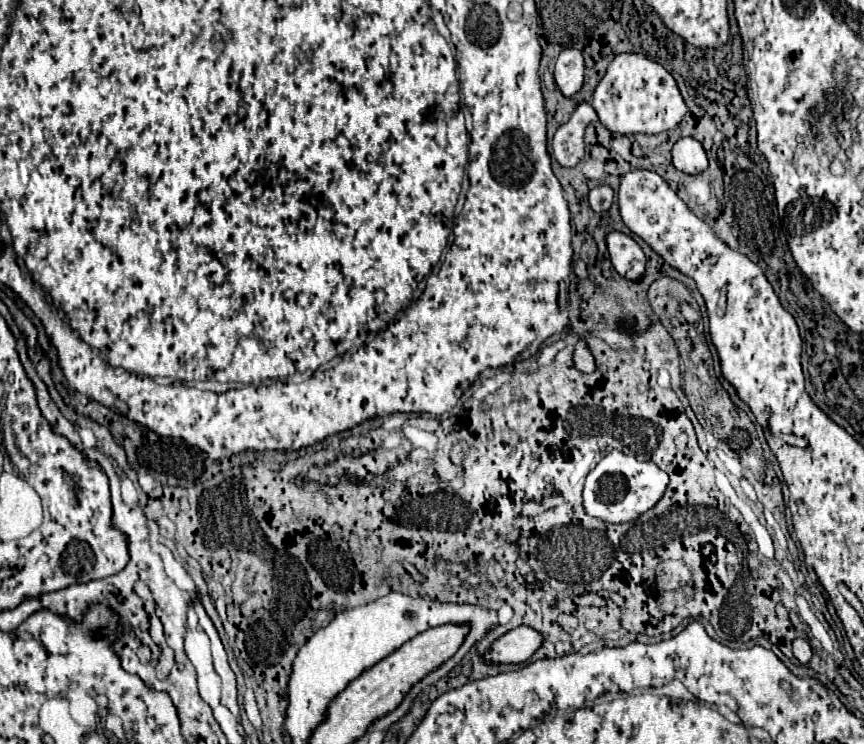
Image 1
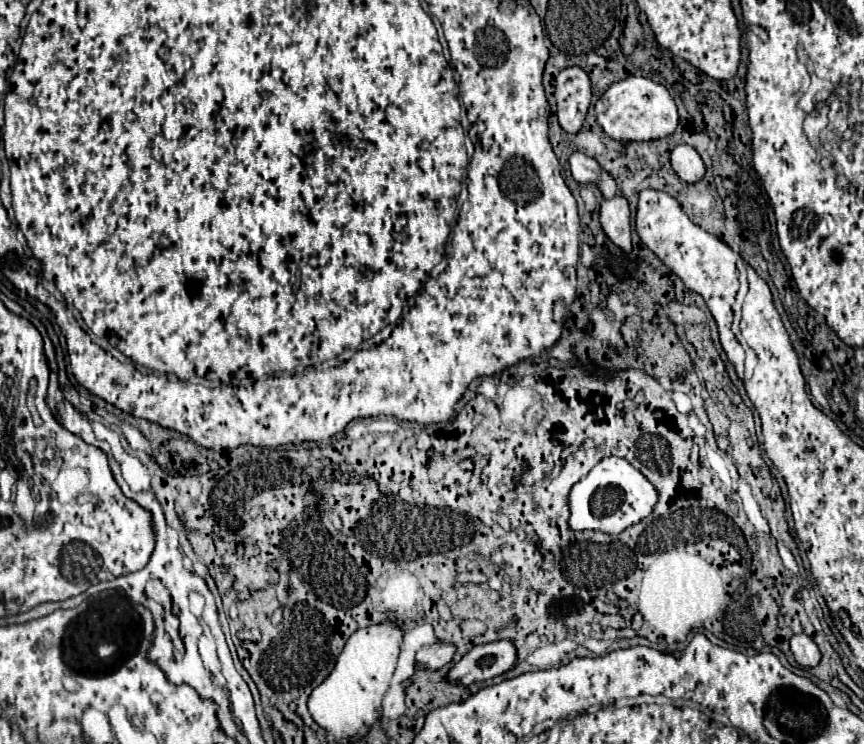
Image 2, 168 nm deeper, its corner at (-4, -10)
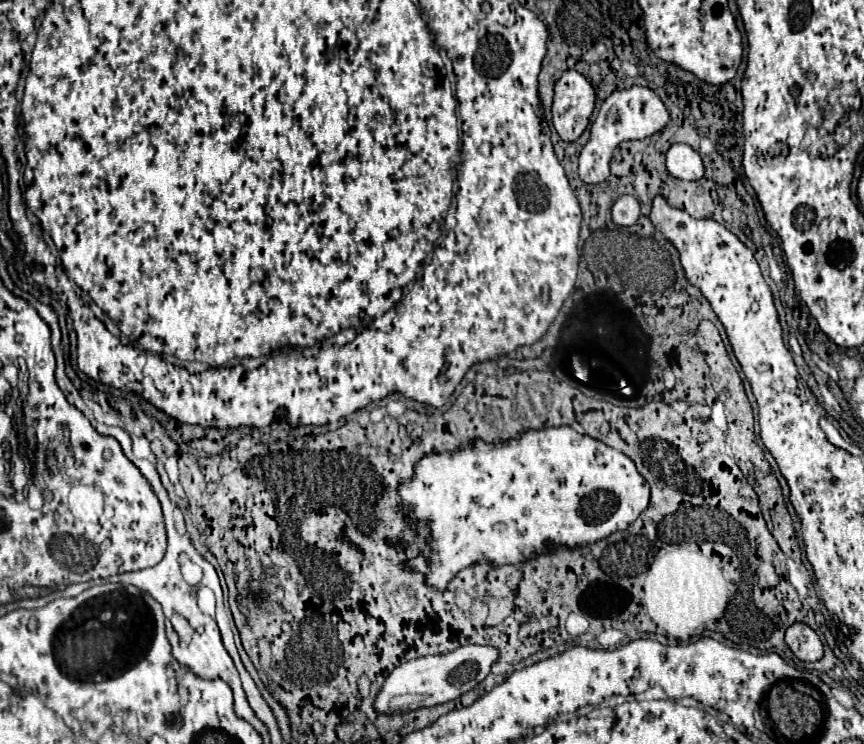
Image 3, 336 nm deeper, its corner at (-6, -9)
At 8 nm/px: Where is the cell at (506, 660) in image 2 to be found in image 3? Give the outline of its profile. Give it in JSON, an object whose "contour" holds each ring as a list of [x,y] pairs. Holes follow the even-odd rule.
{"contour":[[[462,645],[444,655],[426,655],[426,657],[406,661],[386,677],[374,701],[374,711],[380,715],[396,715],[396,713],[408,713],[422,707],[434,707],[434,705],[454,701],[466,691],[474,689],[480,681],[484,681],[496,657],[498,651],[492,647]]]}

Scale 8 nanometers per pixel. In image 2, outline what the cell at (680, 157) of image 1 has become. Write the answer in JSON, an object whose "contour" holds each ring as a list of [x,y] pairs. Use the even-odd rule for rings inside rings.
{"contour":[[[680,144],[672,150],[670,154],[670,162],[672,162],[672,168],[674,172],[688,184],[694,184],[698,180],[704,178],[704,172],[706,172],[706,166],[700,158],[700,154],[688,146],[688,144]]]}

